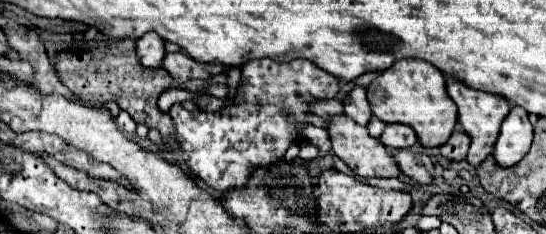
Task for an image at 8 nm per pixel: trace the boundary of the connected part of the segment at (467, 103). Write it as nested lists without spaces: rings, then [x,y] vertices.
[[[447,77],[447,93],[449,93],[449,97],[455,101],[455,105],[459,109],[459,123],[461,123],[463,131],[471,137],[471,147],[469,147],[467,161],[469,161],[469,165],[477,167],[485,157],[491,155],[493,143],[495,143],[497,135],[499,135],[499,127],[501,127],[503,119],[507,117],[507,113],[511,111],[511,103],[507,99],[503,99],[501,95],[471,89],[471,87],[461,85],[457,79],[451,79],[451,77]]]

